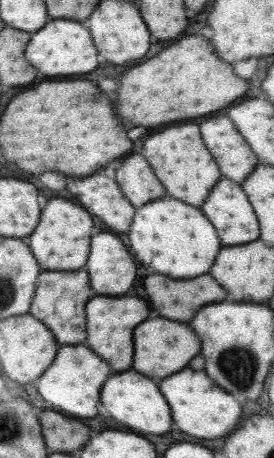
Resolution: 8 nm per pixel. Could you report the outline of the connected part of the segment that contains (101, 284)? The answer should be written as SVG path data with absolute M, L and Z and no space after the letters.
M111 233L91 237L91 249L85 263L91 289L97 295L123 295L135 281L135 261L127 247Z

